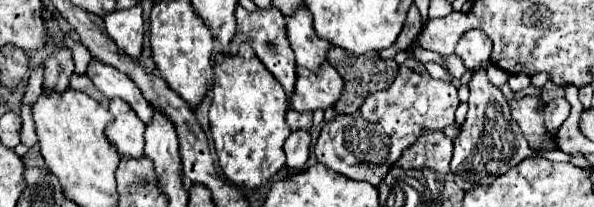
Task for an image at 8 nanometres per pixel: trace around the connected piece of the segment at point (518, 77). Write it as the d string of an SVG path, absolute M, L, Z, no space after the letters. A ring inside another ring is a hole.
M512 74L512 76L508 78L508 86L510 86L514 92L520 92L520 90L524 90L524 88L530 86L530 78L528 78L526 74Z

